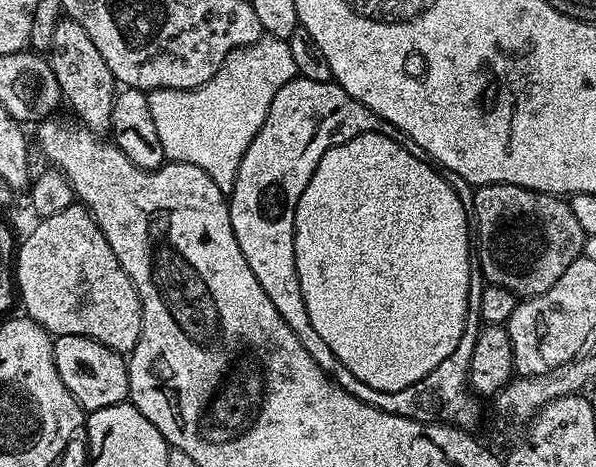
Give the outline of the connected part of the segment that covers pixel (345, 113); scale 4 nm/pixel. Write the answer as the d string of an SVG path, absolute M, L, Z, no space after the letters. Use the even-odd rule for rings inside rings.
M295 77L285 84L285 88L281 88L281 92L277 92L277 96L273 96L265 124L261 124L257 136L253 136L253 144L249 144L249 148L245 148L245 156L241 156L241 168L237 168L235 183L229 192L233 236L241 248L241 256L245 256L245 264L253 268L257 284L261 284L265 296L269 296L273 308L281 312L281 320L293 328L305 352L309 352L309 356L313 356L319 367L343 386L345 392L366 406L390 414L418 422L440 422L471 428L479 418L479 406L475 403L476 395L469 389L467 380L475 343L475 337L470 332L462 332L450 356L445 356L437 365L430 367L423 378L417 380L417 384L409 384L409 388L401 388L401 392L381 392L357 380L357 376L353 376L353 372L349 372L349 368L345 368L345 364L341 364L341 360L329 352L329 344L317 336L313 324L309 324L309 312L305 309L297 260L294 259L295 205L301 199L318 162L331 146L343 145L362 133L379 131L390 135L392 130L389 123L365 108L361 100L353 100L353 96L349 96L349 92L345 92L345 88L338 86L335 81Z

